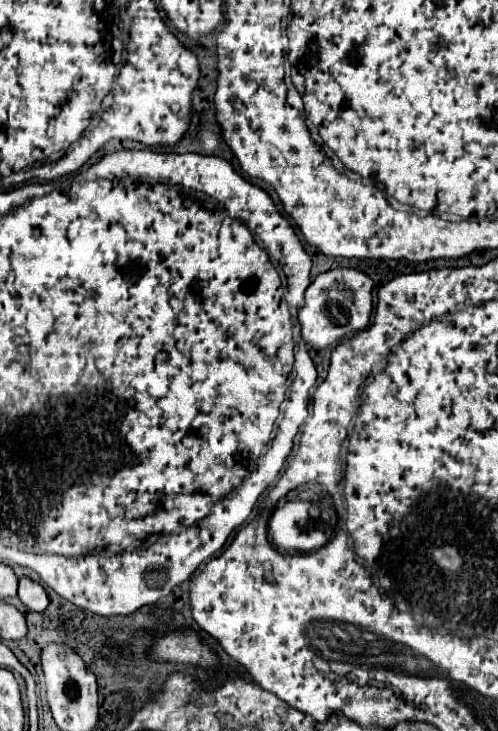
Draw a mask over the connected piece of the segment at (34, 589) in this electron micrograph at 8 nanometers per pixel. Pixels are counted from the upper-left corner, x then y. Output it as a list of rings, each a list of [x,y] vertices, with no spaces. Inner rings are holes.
[[[19,578],[19,600],[33,612],[43,612],[49,606],[49,598],[45,588],[31,580],[31,578]]]

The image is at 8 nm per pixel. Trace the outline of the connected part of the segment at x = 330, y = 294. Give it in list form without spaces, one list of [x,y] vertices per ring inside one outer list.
[[[335,268],[319,274],[305,290],[305,306],[299,310],[301,332],[307,344],[315,350],[341,342],[347,334],[369,326],[373,306],[373,280],[355,268]]]

